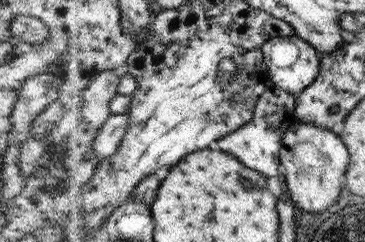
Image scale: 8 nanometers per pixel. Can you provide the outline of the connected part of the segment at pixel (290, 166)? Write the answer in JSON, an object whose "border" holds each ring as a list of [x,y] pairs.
{"border":[[[297,119],[283,140],[283,182],[291,191],[298,211],[324,211],[340,195],[340,179],[348,165],[348,151],[342,139],[330,128],[322,128],[314,122]]]}

